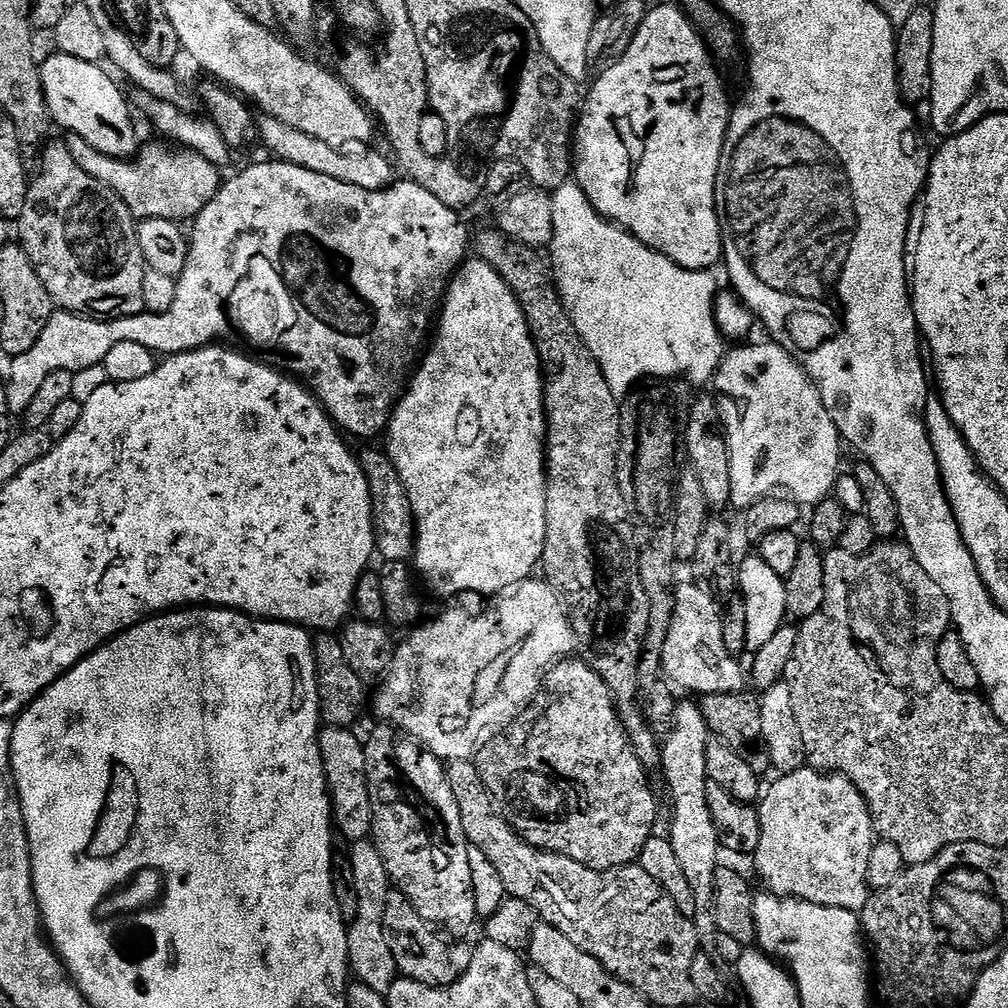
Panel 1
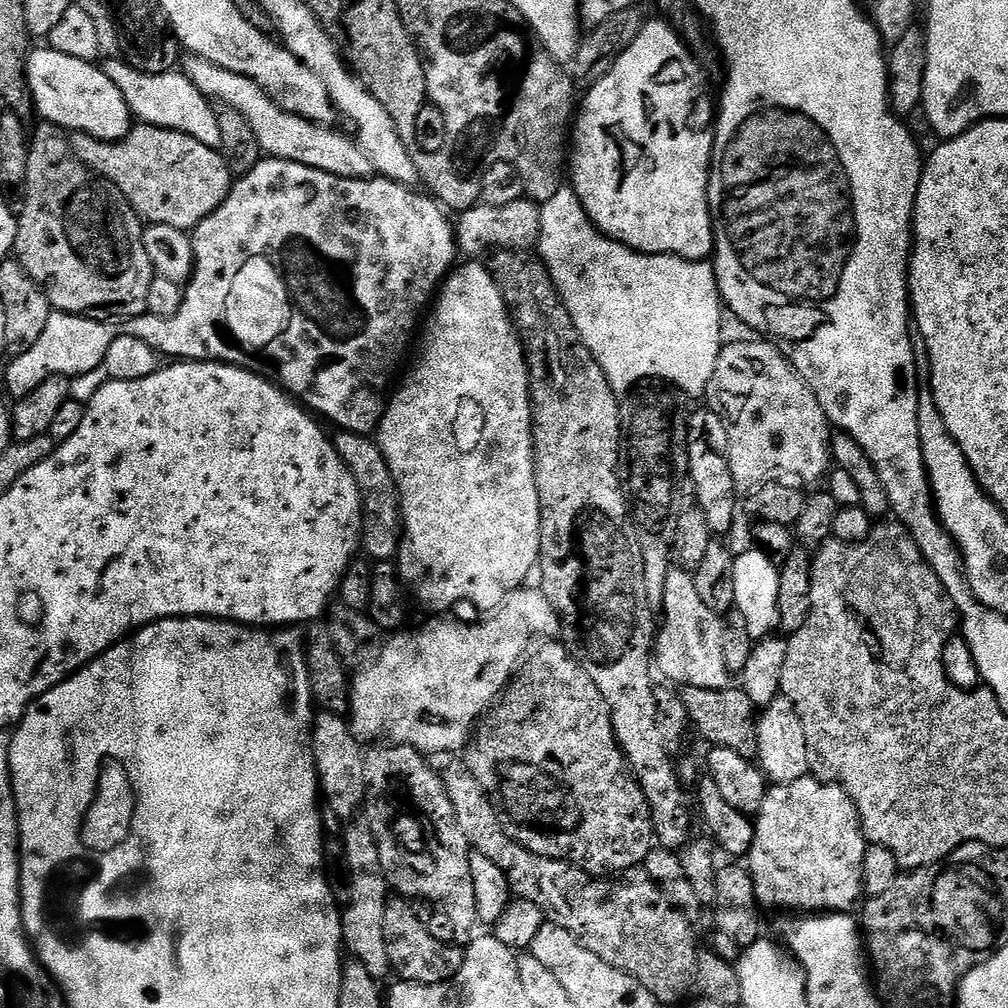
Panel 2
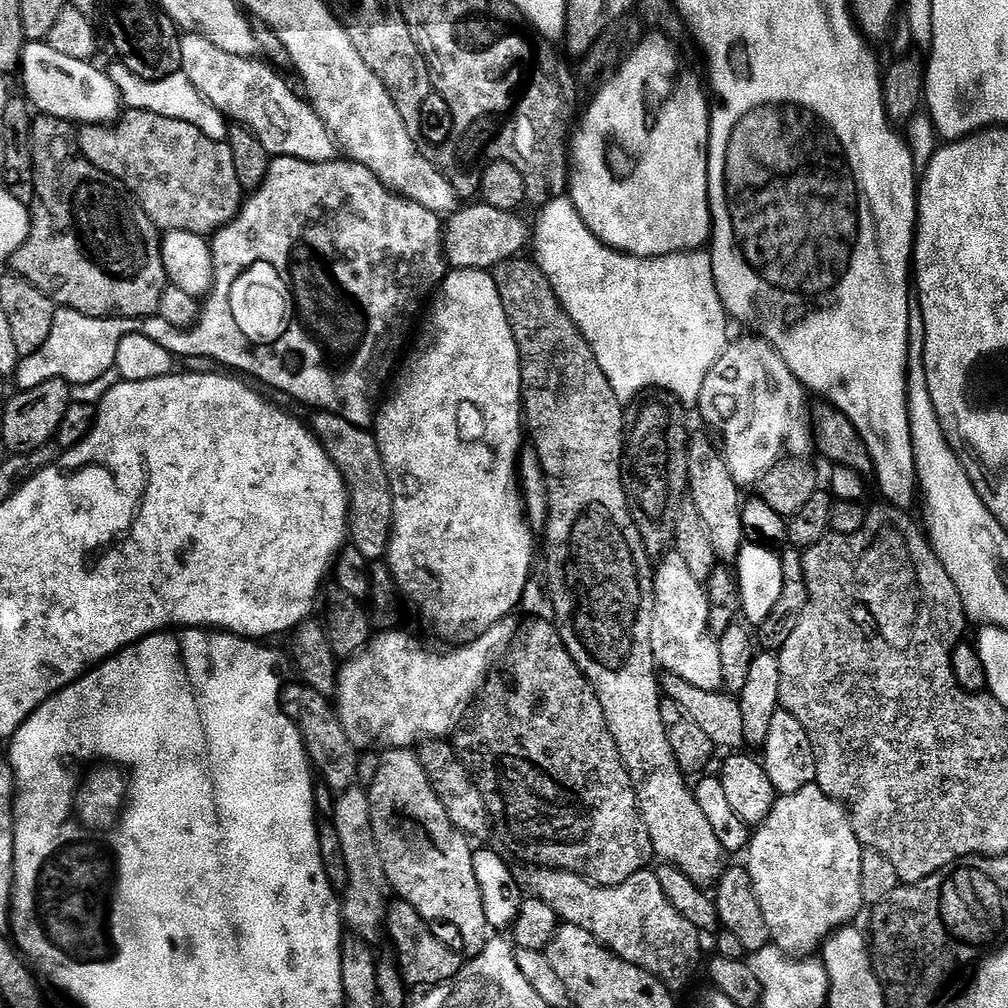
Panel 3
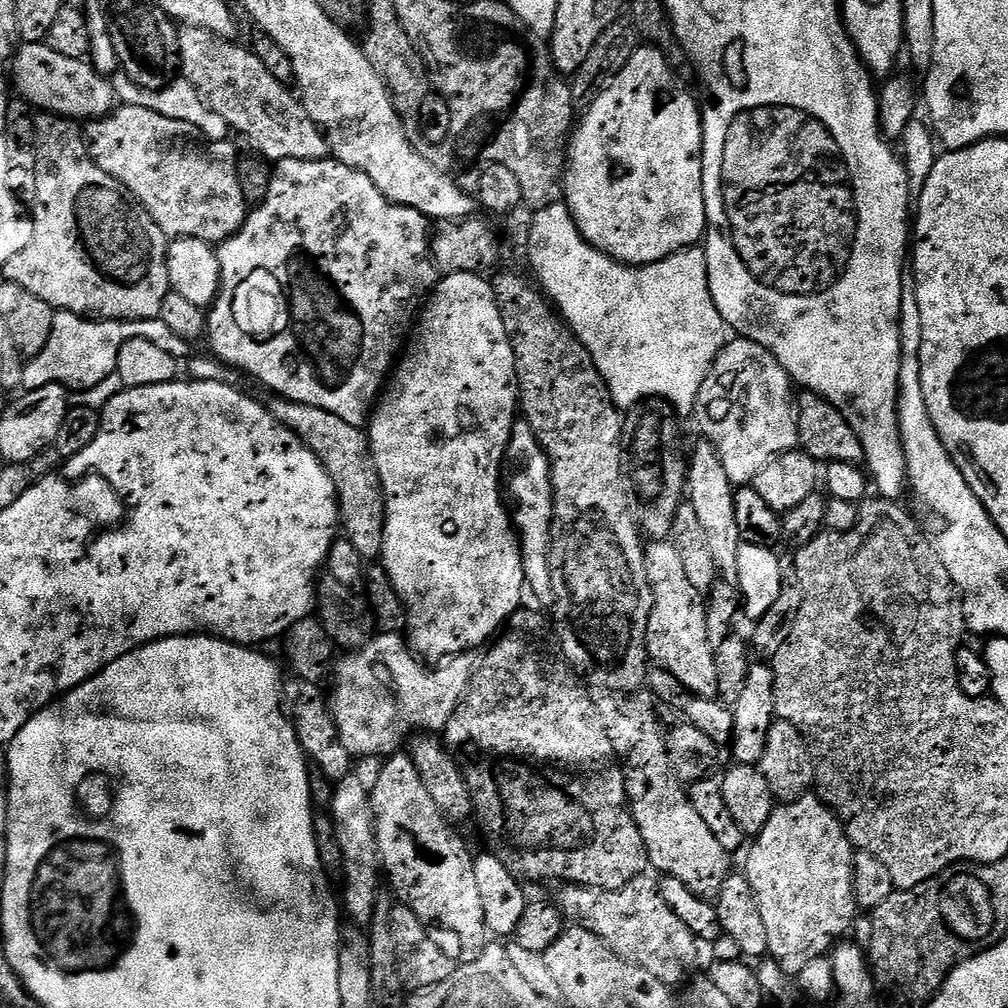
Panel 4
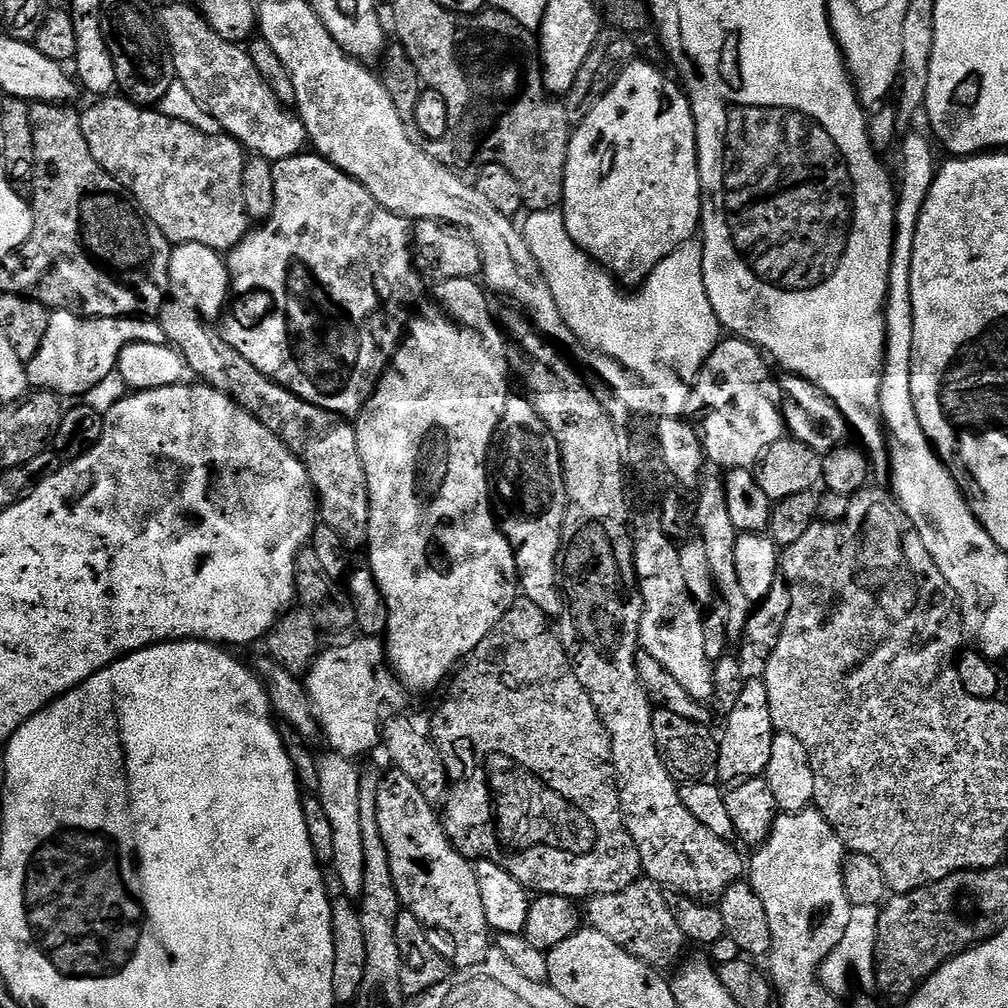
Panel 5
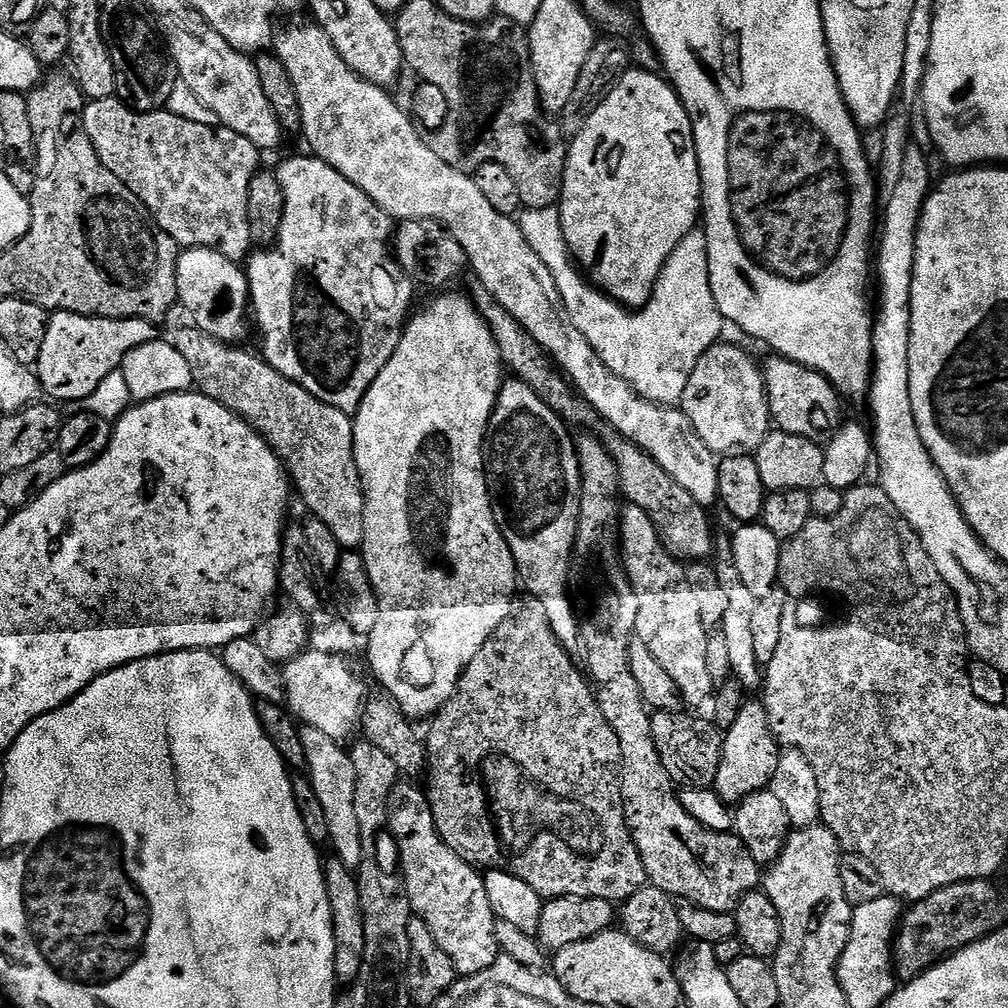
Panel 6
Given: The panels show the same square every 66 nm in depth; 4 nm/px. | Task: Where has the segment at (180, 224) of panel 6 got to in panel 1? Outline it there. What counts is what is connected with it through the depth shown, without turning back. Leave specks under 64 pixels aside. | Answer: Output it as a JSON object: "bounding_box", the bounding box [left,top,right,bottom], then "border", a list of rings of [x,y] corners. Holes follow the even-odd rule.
{"bounding_box":[138,144,222,221],"border":[[[152,144],[148,149],[145,147],[138,156],[138,163],[146,170],[150,186],[154,186],[154,214],[157,220],[195,221],[204,207],[220,193],[222,175],[203,156],[203,151],[187,146],[168,147],[172,148],[159,148]]]}

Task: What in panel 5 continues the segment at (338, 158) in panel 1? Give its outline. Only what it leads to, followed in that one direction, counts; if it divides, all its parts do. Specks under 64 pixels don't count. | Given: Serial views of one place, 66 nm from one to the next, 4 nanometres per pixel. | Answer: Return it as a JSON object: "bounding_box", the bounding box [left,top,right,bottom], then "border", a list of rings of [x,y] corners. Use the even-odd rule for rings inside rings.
{"bounding_box":[158,3,308,162],"border":[[[191,3],[188,4],[168,4],[161,10],[160,20],[158,16],[158,27],[166,37],[168,50],[172,53],[175,79],[182,86],[186,86],[186,90],[190,90],[190,94],[194,94],[194,98],[202,102],[204,109],[214,114],[214,118],[218,118],[221,129],[235,140],[239,140],[249,153],[265,156],[273,162],[301,155],[308,144],[308,135],[299,115],[289,110],[282,102],[278,102],[274,94],[270,94],[270,86],[266,86],[262,74],[258,74],[254,62],[250,62],[243,47],[219,36],[199,11]]]}

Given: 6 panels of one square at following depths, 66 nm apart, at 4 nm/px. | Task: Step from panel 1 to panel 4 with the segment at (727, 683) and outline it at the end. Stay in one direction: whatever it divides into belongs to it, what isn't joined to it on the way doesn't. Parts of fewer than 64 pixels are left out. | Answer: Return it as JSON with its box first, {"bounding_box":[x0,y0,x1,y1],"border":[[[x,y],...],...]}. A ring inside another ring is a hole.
{"bounding_box":[644,542,718,697],"border":[[[652,542],[644,550],[644,575],[650,589],[650,611],[648,614],[648,655],[659,667],[665,668],[687,691],[699,696],[715,697],[718,693],[718,666],[716,653],[708,643],[706,634],[707,607],[702,603],[701,593],[696,592],[686,578],[682,558],[671,542]]]}

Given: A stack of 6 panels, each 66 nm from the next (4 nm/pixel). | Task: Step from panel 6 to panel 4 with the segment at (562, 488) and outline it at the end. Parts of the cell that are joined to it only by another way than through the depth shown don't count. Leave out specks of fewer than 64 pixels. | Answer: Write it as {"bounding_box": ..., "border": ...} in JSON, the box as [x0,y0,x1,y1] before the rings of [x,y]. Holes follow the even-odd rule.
{"bounding_box":[506,422,552,589],"border":[[[517,422],[512,425],[512,442],[506,449],[507,459],[512,459],[516,473],[512,481],[507,481],[506,488],[512,491],[516,499],[514,508],[514,527],[522,545],[524,554],[524,578],[529,589],[551,589],[552,579],[548,569],[548,548],[552,545],[552,467],[548,464],[548,456],[544,448],[536,440],[532,427],[527,422]]]}

